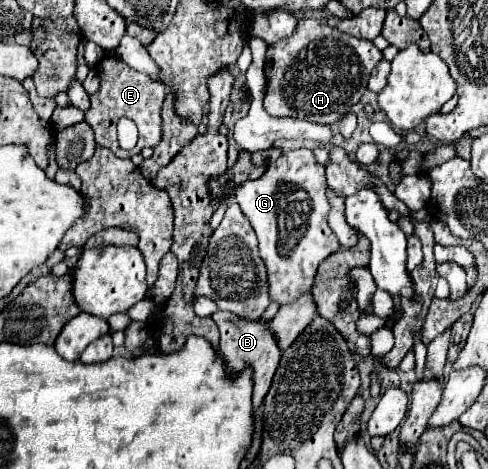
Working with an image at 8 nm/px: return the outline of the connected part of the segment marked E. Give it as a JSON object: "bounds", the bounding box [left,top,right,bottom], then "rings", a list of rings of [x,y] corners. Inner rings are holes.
{"bounds":[86,60,166,158],"rings":[[[102,60],[96,66],[98,78],[100,78],[100,90],[90,96],[90,108],[86,110],[86,122],[96,132],[96,144],[110,148],[118,158],[130,158],[134,154],[140,154],[144,146],[156,148],[162,140],[162,118],[160,108],[166,96],[166,88],[160,82],[150,80],[146,74],[126,66],[122,60]],[[126,116],[136,122],[138,126],[138,144],[132,150],[122,150],[116,138],[116,122]]]}

